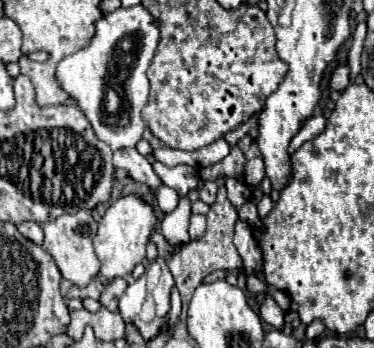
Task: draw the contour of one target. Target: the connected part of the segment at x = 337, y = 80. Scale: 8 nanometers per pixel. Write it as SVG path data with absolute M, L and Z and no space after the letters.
M341 64L335 68L333 78L331 78L331 88L333 90L345 90L349 86L349 68L347 64Z

